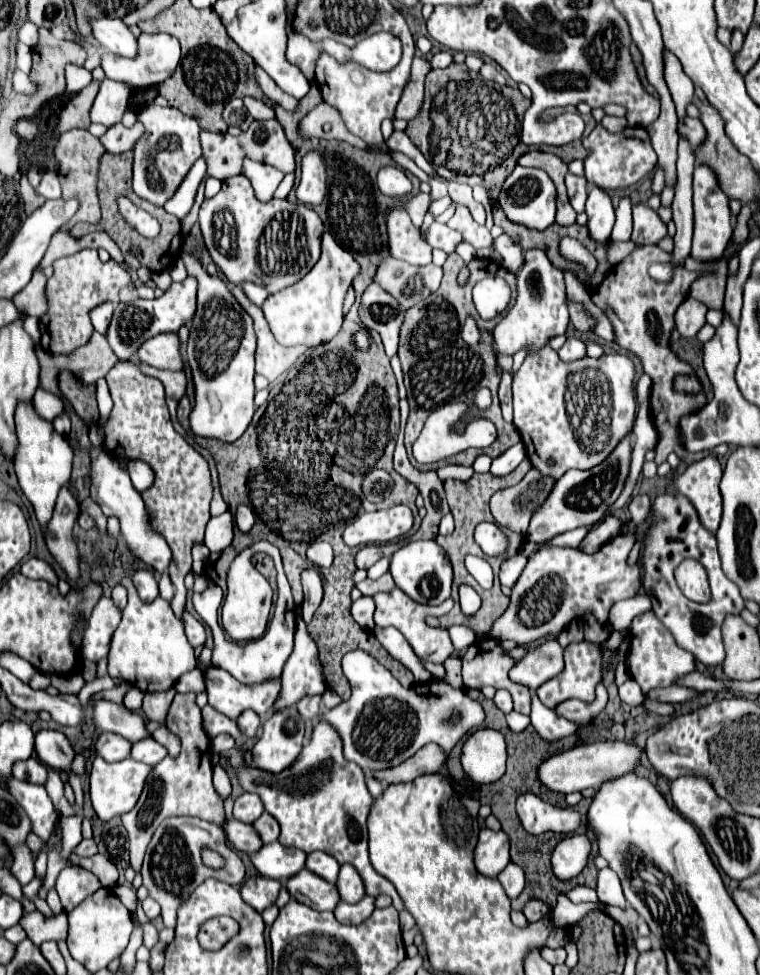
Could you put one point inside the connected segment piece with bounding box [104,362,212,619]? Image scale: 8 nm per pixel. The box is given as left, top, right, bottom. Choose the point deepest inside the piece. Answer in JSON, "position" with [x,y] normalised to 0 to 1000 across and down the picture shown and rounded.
{"position":[183,439]}

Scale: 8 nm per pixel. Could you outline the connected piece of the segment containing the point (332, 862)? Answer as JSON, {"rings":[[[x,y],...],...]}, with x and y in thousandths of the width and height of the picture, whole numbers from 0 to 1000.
{"rings":[[[413,873],[403,881],[403,891],[408,891],[411,895],[421,897],[434,906],[442,906],[442,895],[447,895],[447,885],[426,873]]]}

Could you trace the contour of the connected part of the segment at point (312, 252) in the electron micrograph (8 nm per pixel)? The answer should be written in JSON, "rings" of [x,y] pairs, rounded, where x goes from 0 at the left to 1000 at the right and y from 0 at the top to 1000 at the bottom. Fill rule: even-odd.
{"rings":[[[321,179],[295,184],[292,194],[282,202],[266,206],[263,233],[279,268],[292,276],[300,288],[334,288],[347,292],[355,301],[382,294],[413,274],[421,264],[421,245],[426,239],[426,229],[411,212],[376,204],[342,208]],[[342,253],[350,255],[350,264]],[[345,268],[353,270],[353,280],[347,280]]]}

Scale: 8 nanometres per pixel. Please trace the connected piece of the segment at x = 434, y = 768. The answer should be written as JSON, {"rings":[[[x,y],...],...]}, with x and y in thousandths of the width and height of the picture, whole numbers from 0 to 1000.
{"rings":[[[558,764],[545,776],[539,776],[529,785],[516,787],[516,789],[505,789],[505,791],[495,791],[492,797],[497,797],[500,801],[505,799],[511,803],[545,801],[553,795],[576,793],[579,789],[584,789],[587,778],[589,778],[589,772],[584,772],[584,768],[579,768],[576,764]]]}

